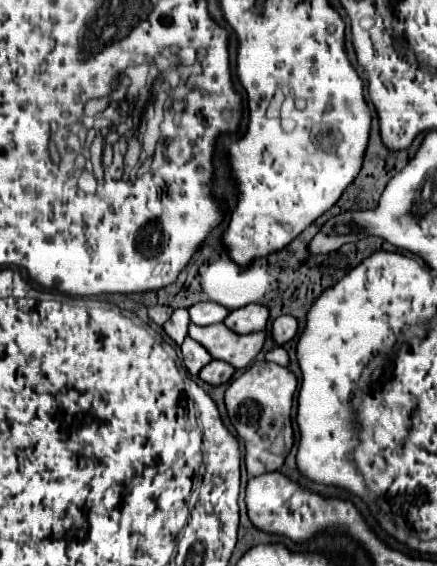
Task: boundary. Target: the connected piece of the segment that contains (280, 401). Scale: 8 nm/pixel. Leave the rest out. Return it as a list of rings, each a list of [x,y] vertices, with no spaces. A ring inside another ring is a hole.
[[[256,361],[240,377],[230,381],[224,393],[224,405],[230,425],[246,445],[244,461],[250,477],[272,473],[282,467],[284,457],[288,455],[294,443],[290,421],[290,405],[294,391],[296,377],[286,367],[268,361]]]

